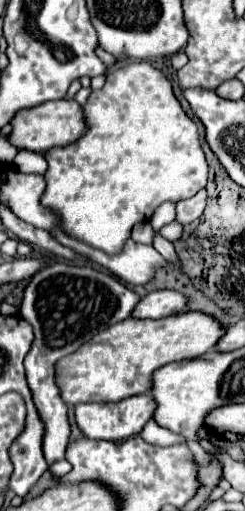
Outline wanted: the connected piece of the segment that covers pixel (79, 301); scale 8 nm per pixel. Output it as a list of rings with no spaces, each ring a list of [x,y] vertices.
[[[54,263],[38,271],[28,281],[24,289],[20,317],[24,317],[34,327],[36,339],[24,359],[24,367],[34,405],[44,423],[42,451],[48,465],[64,459],[64,451],[70,439],[68,405],[64,403],[62,391],[56,383],[56,363],[66,355],[76,353],[88,339],[100,333],[100,329],[104,331],[106,327],[130,317],[138,301],[140,297],[120,279],[90,265]]]

